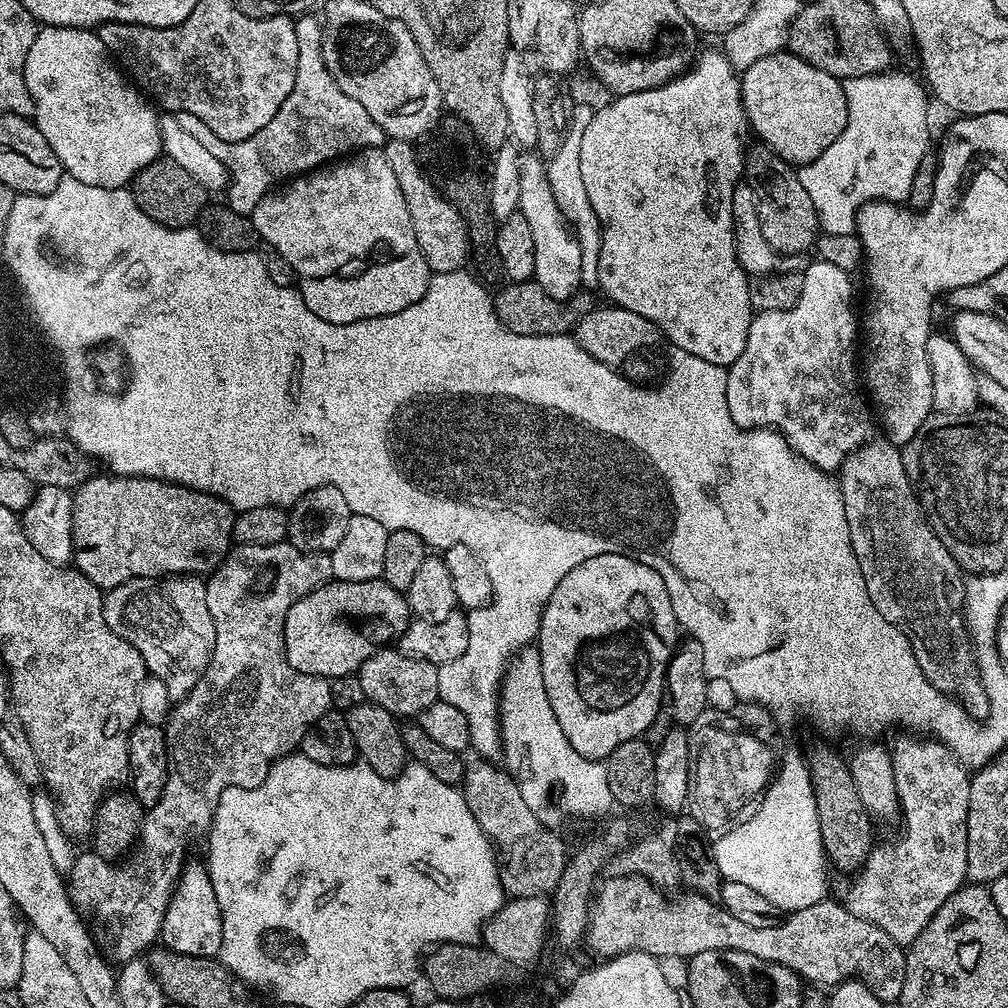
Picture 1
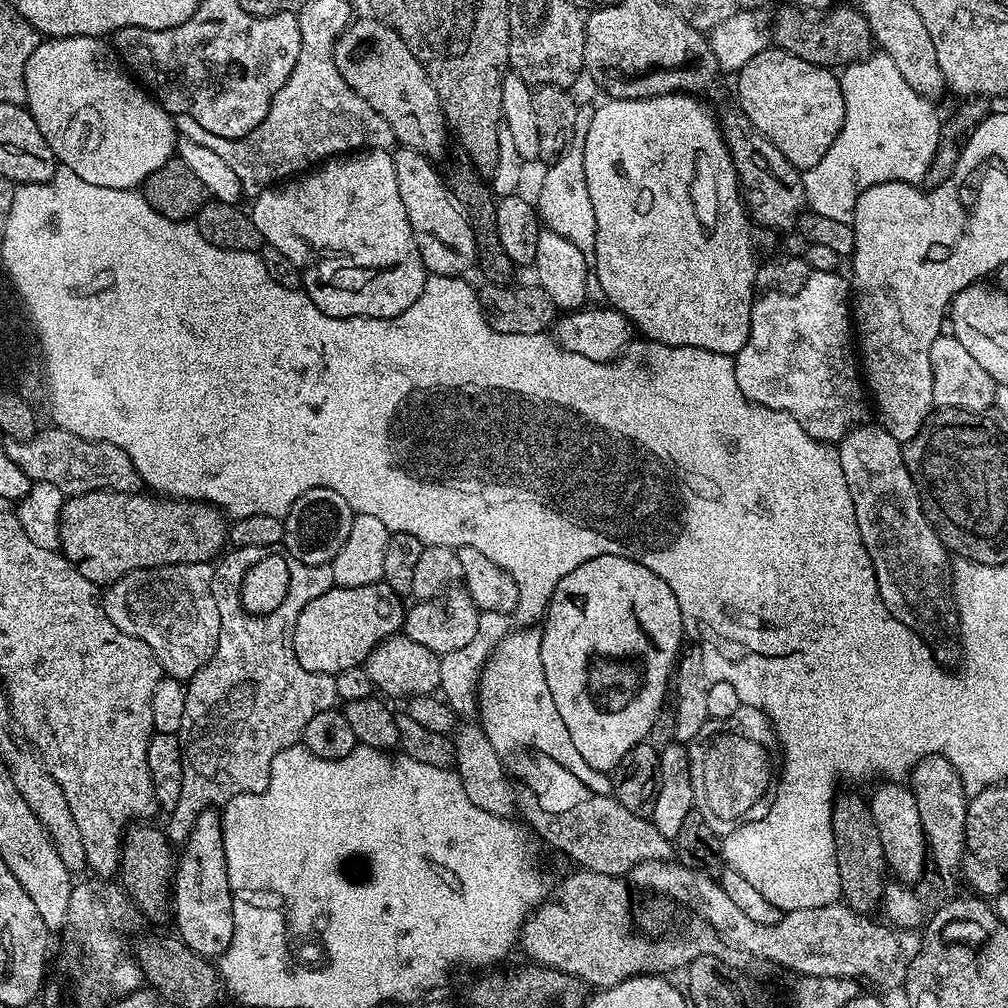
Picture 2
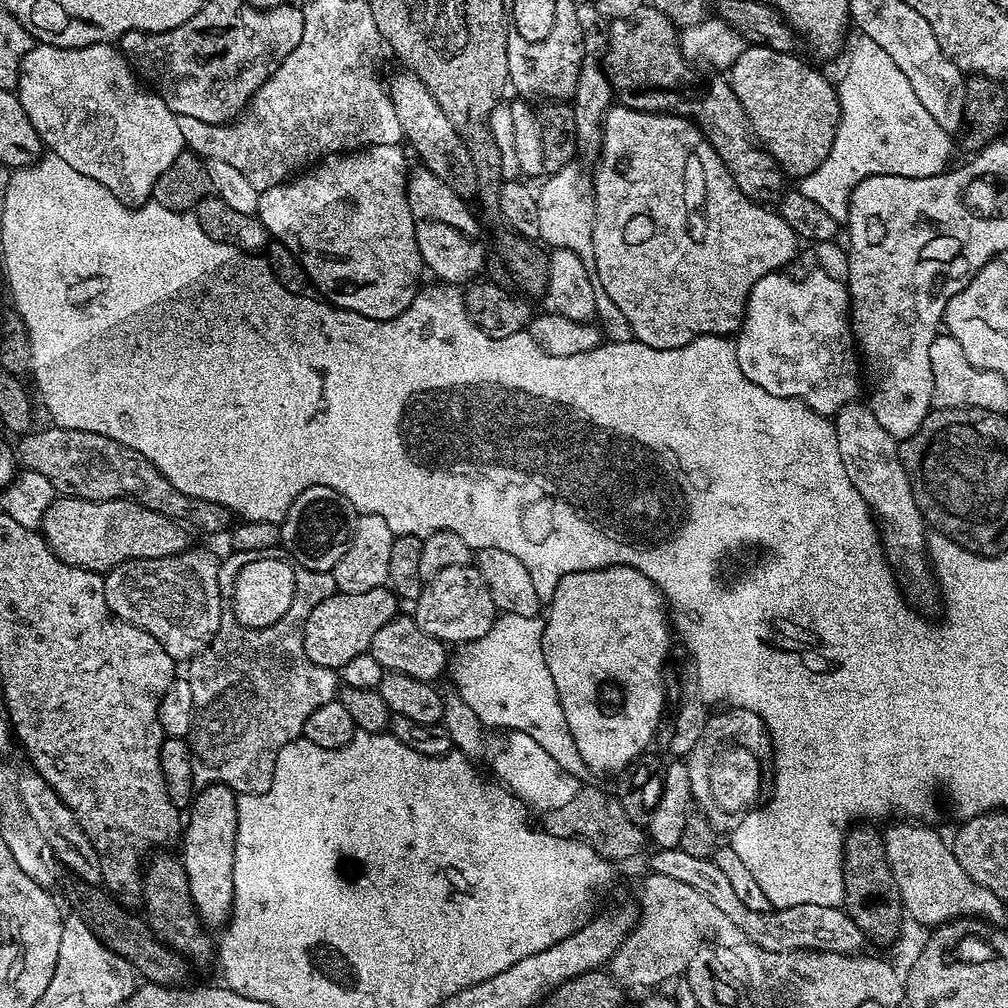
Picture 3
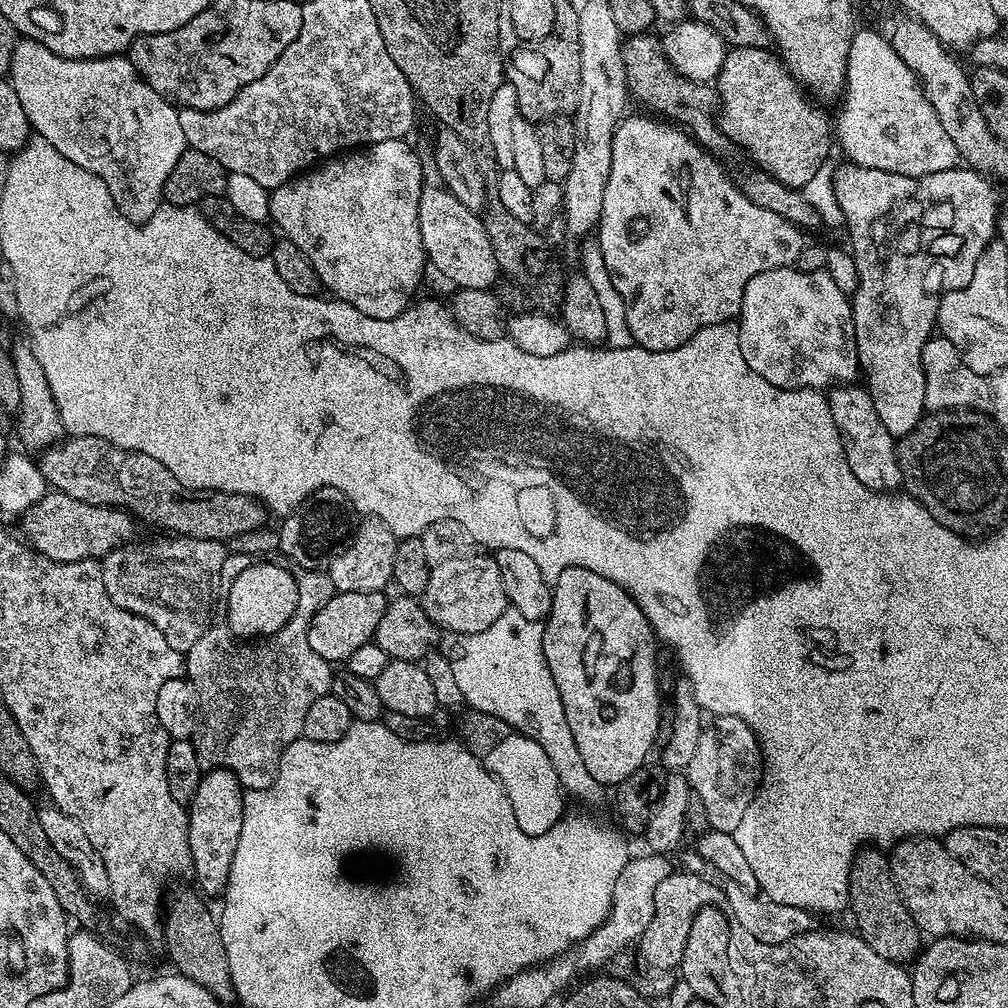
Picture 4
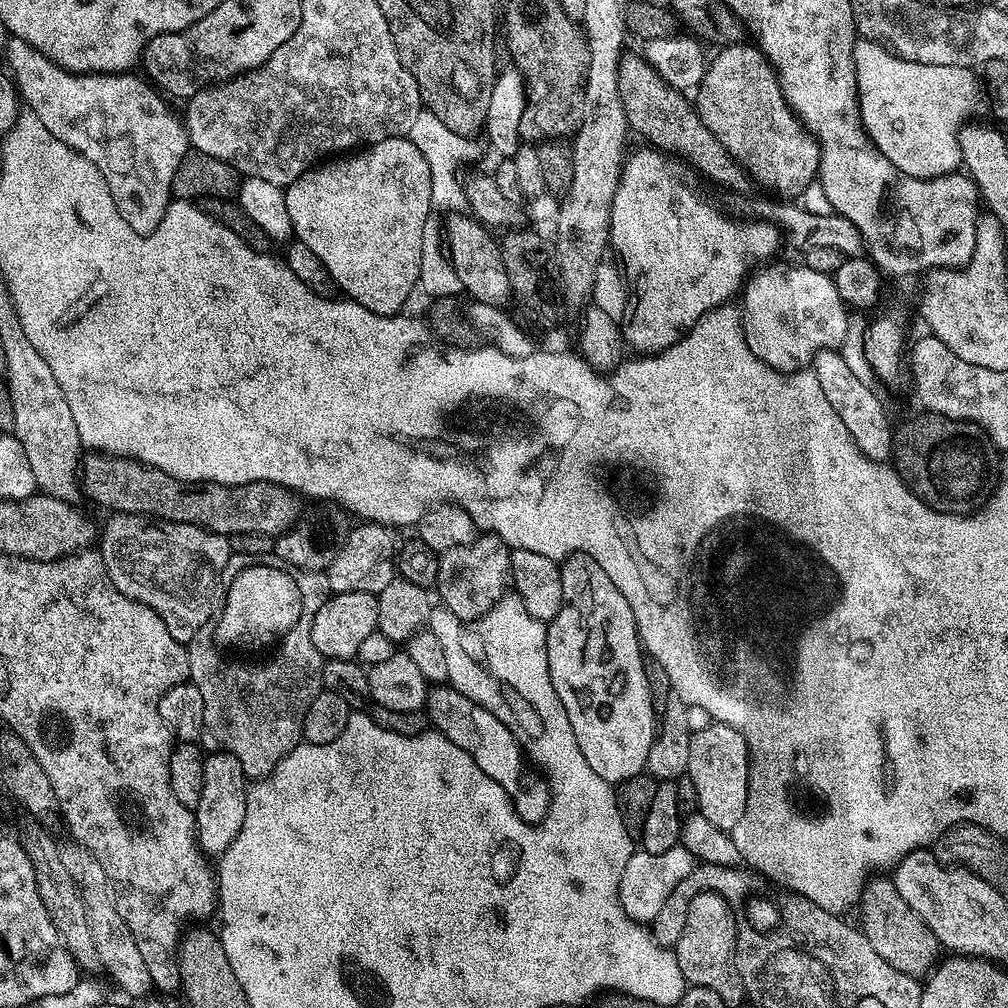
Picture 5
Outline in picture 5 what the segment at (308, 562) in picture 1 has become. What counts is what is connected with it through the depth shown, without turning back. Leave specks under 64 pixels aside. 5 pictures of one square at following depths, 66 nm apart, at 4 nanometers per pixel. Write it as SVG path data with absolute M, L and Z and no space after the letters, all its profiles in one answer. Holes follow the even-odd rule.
M295 569L298 582L298 594L302 594L302 614L298 614L298 622L290 626L288 633L279 641L280 649L269 660L231 660L224 656L225 649L214 639L211 627L198 630L194 638L186 645L190 662L190 683L198 686L198 694L202 694L204 707L204 736L216 743L215 747L222 752L229 752L238 762L242 762L242 770L249 781L262 780L272 772L301 743L304 735L304 719L310 702L324 688L325 657L320 655L318 646L314 646L312 631L314 630L314 614L322 610L325 602L334 595L330 586L327 571Z

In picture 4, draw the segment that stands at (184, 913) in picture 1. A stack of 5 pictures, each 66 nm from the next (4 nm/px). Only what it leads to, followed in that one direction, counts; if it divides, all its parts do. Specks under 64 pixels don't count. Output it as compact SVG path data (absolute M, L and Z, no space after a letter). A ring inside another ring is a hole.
M210 768L207 769L201 775L200 781L198 782L198 794L194 794L192 803L187 805L188 809L188 841L190 842L190 854L192 855L192 866L190 869L191 875L196 875L195 887L199 889L205 897L210 896L219 897L223 893L224 889L228 886L228 879L230 878L230 866L234 862L234 850L238 850L238 834L242 834L242 814L244 813L244 794L246 789L241 786L238 782L238 778L230 770L225 768Z

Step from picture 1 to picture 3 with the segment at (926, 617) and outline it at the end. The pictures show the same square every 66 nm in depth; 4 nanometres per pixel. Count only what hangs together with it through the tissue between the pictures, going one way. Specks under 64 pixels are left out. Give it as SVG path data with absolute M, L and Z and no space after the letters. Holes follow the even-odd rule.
M853 402L842 406L834 417L838 454L842 454L842 466L846 466L846 474L850 478L850 482L854 482L854 490L858 490L858 494L862 494L862 498L872 510L873 517L878 521L878 535L882 541L884 555L893 573L902 581L902 592L909 605L916 610L932 608L935 604L937 607L938 588L934 583L934 572L930 567L930 557L926 551L926 535L924 536L926 521L916 504L908 475L900 461L898 441L890 434L886 434L886 430L882 430L882 425L878 423L878 418L874 418L869 405L860 403Z

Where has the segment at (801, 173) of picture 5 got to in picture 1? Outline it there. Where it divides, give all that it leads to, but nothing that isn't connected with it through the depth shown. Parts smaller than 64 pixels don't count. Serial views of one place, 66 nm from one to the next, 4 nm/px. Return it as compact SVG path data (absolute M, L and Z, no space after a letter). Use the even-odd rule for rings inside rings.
M788 50L758 58L754 66L743 69L740 93L751 131L757 132L767 147L793 166L810 166L820 159L848 121L843 83Z

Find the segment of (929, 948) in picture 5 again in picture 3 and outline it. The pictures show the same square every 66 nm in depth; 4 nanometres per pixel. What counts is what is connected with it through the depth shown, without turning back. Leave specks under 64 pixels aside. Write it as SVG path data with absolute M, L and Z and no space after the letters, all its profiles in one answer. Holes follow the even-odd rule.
M856 826L844 837L844 903L842 905L850 919L856 923L869 941L877 940L888 944L900 932L902 907L884 853L884 837L879 831L871 832L871 827Z

